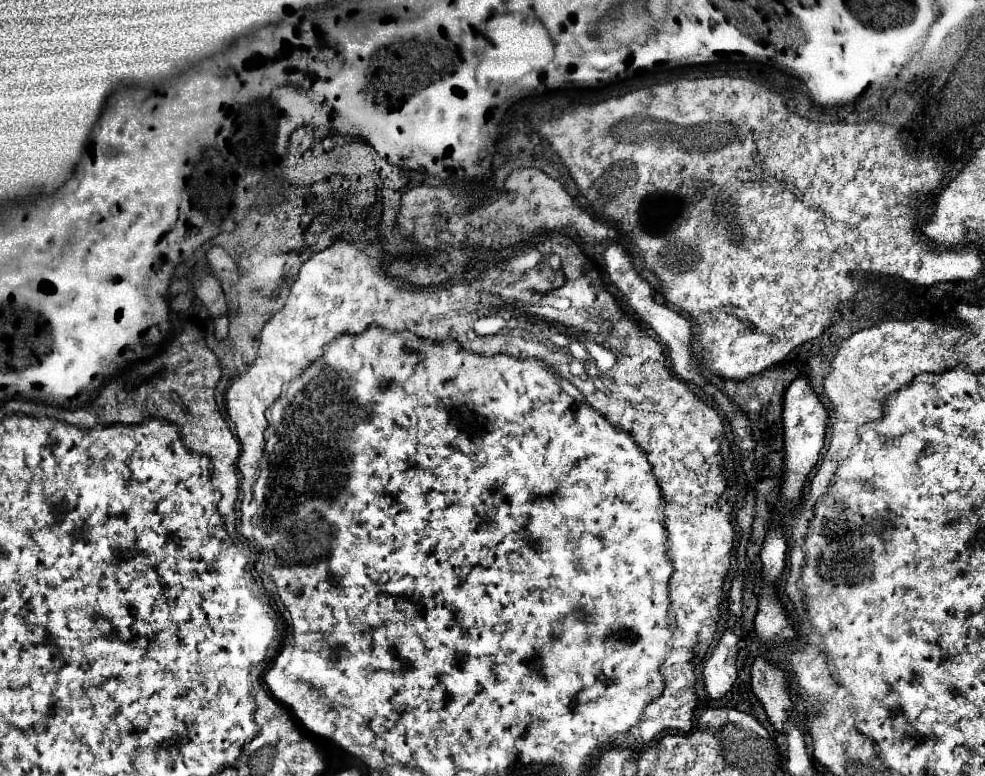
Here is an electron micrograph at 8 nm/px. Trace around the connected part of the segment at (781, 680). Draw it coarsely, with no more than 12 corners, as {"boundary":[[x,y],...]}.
{"boundary":[[759,657],[751,667],[753,693],[775,731],[791,709],[783,671]]}

